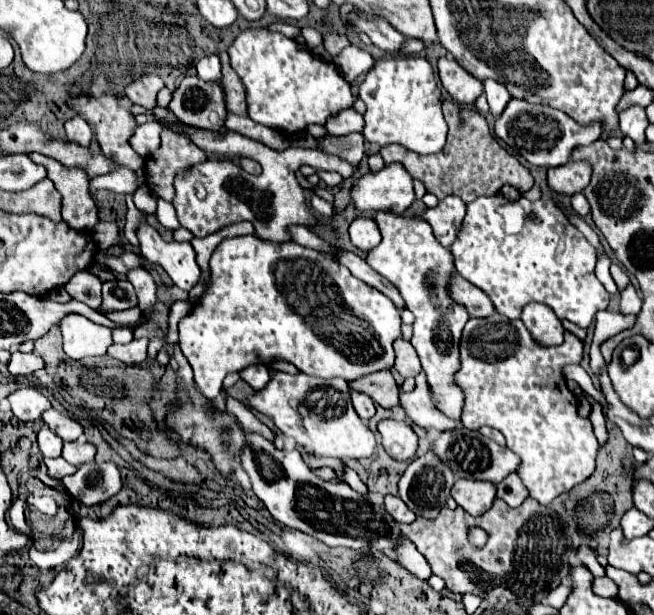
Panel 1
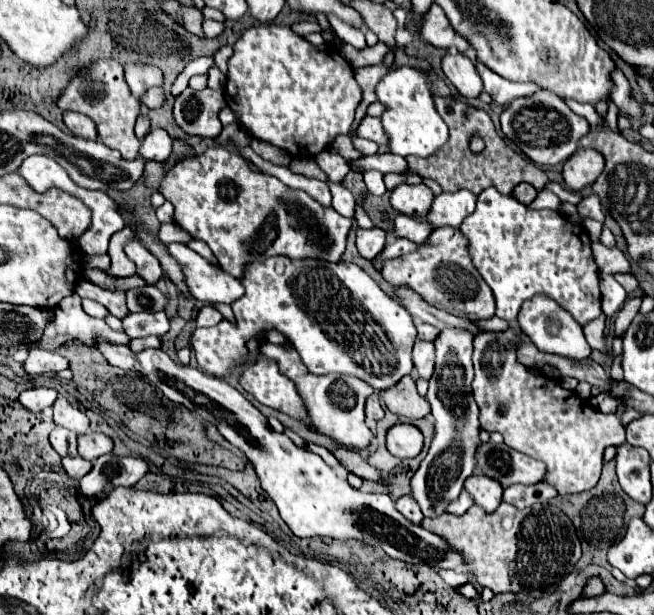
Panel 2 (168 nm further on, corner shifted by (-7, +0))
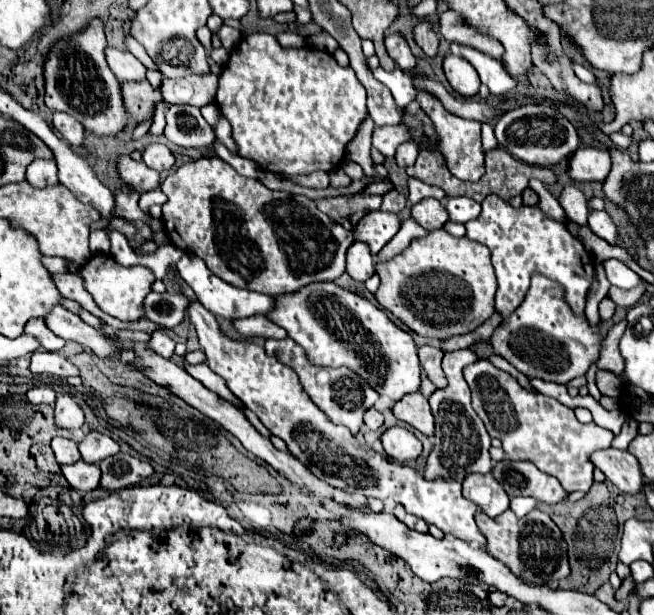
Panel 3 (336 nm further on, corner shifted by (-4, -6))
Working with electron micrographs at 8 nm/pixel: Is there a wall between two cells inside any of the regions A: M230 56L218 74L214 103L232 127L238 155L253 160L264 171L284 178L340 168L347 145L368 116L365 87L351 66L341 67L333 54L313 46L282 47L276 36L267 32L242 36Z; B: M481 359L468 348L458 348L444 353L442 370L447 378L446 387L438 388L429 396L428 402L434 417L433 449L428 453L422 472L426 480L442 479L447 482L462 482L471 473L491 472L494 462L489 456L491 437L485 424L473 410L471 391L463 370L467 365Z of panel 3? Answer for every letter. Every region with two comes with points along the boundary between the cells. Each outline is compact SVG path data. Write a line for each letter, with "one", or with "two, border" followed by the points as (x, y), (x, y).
A: one
B: one

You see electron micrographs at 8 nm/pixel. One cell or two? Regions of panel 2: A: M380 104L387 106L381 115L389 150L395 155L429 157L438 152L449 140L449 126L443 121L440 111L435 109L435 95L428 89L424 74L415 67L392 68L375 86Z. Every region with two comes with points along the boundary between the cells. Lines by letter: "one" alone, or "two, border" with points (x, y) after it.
A: one

